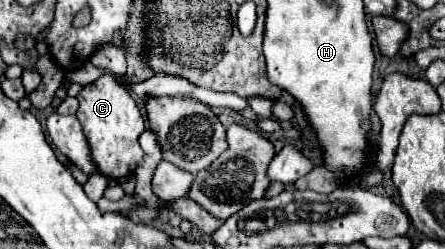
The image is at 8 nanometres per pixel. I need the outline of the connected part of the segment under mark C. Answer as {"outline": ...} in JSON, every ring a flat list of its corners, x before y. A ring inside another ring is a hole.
{"outline":[[102,75,98,81,84,85,84,89,78,93,78,101,80,107,76,117,82,123,82,131,98,171,114,181,130,177,144,157,142,147,138,145,138,137,144,133,144,117,128,87,118,83,112,75]]}

